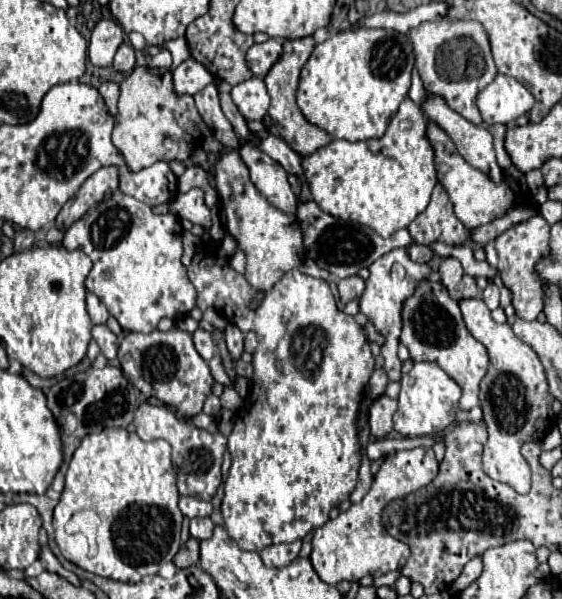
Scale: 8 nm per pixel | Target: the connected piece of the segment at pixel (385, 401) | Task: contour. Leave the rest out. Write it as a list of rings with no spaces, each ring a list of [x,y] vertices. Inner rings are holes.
[[[386,394],[372,402],[368,410],[368,422],[374,438],[384,438],[392,430],[392,416],[396,412],[396,406],[398,402],[394,398],[388,398]]]

